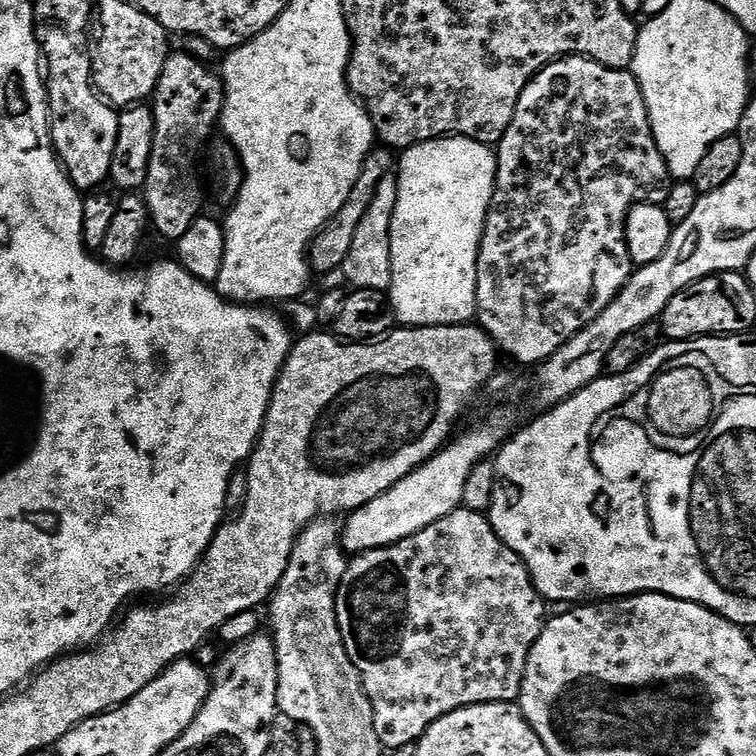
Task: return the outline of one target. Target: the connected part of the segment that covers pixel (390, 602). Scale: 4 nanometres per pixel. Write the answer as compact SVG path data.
M459 507L446 518L426 526L418 534L406 538L397 544L385 548L375 548L369 552L353 555L348 562L346 574L342 574L340 585L336 591L336 621L342 634L344 649L348 655L348 663L358 670L360 681L364 683L364 693L374 710L374 730L378 730L378 738L385 749L404 748L415 745L426 730L438 718L450 714L459 708L471 704L499 704L516 702L520 699L522 678L526 674L526 662L530 658L530 650L534 642L542 634L546 623L546 601L540 591L532 584L532 576L510 546L506 546L492 529L492 523L482 512L471 512L466 507Z

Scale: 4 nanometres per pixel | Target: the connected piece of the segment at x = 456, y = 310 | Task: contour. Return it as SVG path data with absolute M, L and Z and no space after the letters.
M441 136L438 140L421 140L419 144L403 149L398 156L397 205L394 207L390 226L390 282L386 295L391 303L395 319L401 325L413 328L433 328L447 324L466 324L477 319L476 291L478 290L478 254L484 233L484 223L488 217L488 207L492 205L492 195L496 189L496 153L491 147L465 136Z

